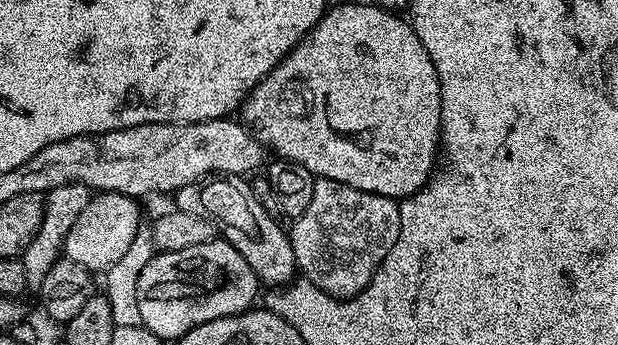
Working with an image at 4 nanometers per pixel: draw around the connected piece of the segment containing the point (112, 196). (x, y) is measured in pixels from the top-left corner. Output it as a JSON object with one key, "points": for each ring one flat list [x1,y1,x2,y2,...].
{"points":[[98,192,88,203,85,210,79,215,79,219,75,219,75,223,71,223,71,229,67,231,63,253,68,260,76,265,81,265,84,269,90,271,108,271,109,268,118,261,123,255,123,251,127,251,127,247,131,243,131,239,139,231,137,225,137,209,134,198,127,197,123,193,107,193]]}

